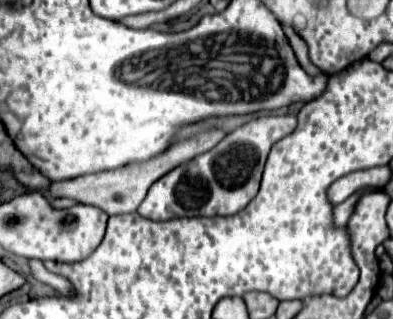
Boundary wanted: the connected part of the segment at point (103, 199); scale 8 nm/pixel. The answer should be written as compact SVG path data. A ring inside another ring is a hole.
M209 130L209 132L197 134L193 138L187 138L187 140L181 140L181 142L173 142L165 152L153 156L151 160L145 160L145 162L139 162L139 164L137 162L135 164L127 164L123 168L105 170L105 172L97 172L97 174L85 174L81 178L71 178L71 180L63 180L63 182L51 182L49 188L45 188L45 190L27 188L27 192L39 192L49 202L55 200L55 198L71 198L71 200L77 200L79 204L97 206L103 212L107 212L109 216L125 214L125 212L135 212L139 208L139 204L143 202L149 186L155 180L159 180L161 176L165 176L169 170L173 170L175 166L183 164L185 160L191 160L197 154L203 154L203 152L211 150L223 136L225 136L223 130Z

